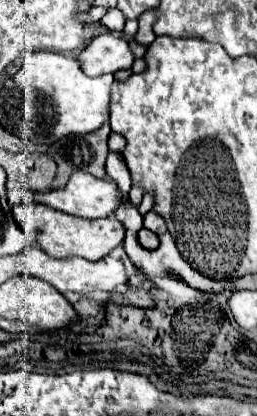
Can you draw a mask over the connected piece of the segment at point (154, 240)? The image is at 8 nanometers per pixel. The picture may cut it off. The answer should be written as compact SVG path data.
M145 228L139 230L137 238L139 238L139 244L141 244L143 248L147 248L147 250L155 250L155 248L159 246L159 238L157 238L157 234L151 232L151 230L145 230Z

